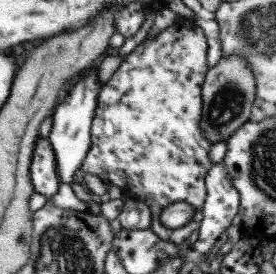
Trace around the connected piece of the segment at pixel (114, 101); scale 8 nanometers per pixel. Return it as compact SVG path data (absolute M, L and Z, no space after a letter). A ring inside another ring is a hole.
M181 16L159 33L144 40L133 47L133 51L121 60L113 75L100 86L90 123L89 149L78 169L83 175L92 173L108 186L119 187L124 198L133 198L147 205L152 216L151 230L157 237L175 246L191 246L197 239L202 218L202 205L206 196L204 177L212 164L207 157L212 143L206 140L199 127L201 86L208 70L205 62L206 40L195 22ZM176 201L187 202L193 208L193 213L184 226L169 229L159 221L159 216L167 204Z

